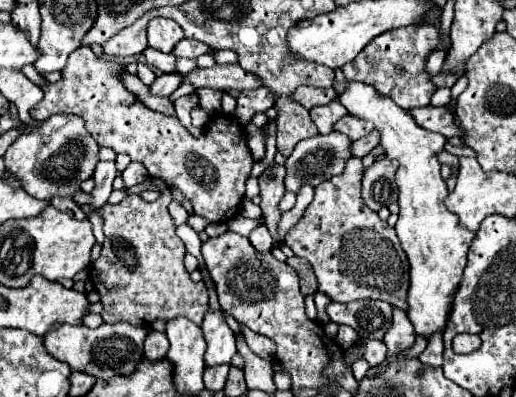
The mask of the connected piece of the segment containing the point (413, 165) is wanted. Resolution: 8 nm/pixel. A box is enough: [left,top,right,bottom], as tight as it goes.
[336,70,474,340]

